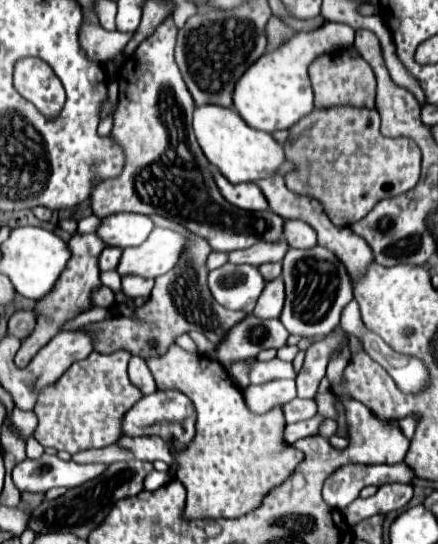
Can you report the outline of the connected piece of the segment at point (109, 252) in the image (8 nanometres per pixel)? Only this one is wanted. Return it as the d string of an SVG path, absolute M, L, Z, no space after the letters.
M104 247L102 255L100 255L100 271L116 269L116 265L120 261L120 255L122 255L122 249L118 249L118 247Z

